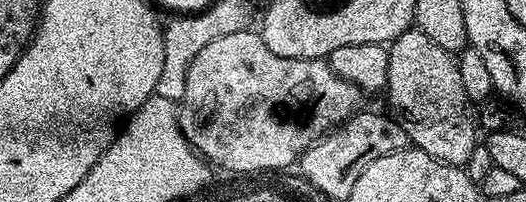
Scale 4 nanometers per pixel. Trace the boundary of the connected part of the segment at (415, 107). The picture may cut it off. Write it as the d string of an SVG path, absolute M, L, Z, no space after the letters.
M414 26L388 45L387 93L396 119L409 135L412 147L422 148L445 164L463 166L479 143L477 124L469 113L471 101L463 90L458 61L443 46L435 46Z

